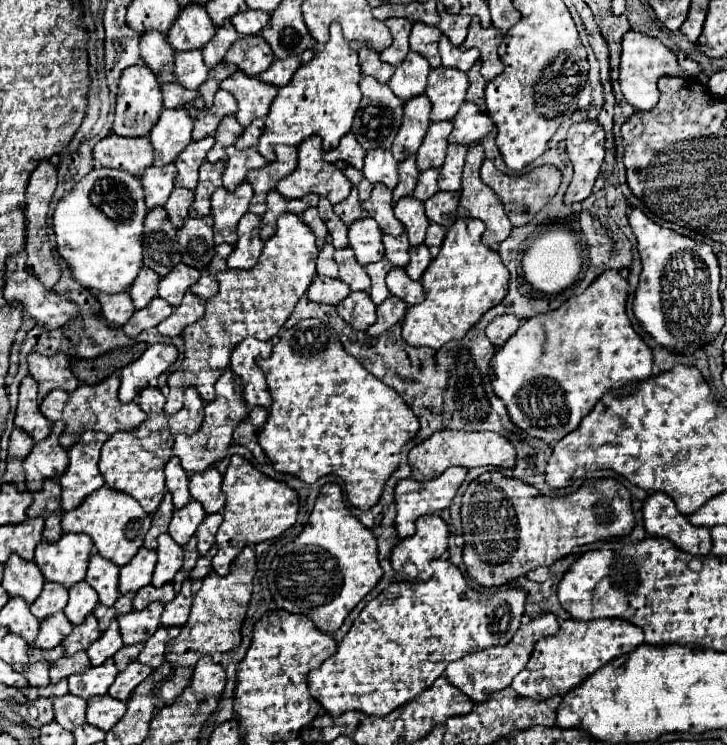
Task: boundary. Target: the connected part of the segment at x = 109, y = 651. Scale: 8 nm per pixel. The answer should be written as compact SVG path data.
M113 618L109 628L101 634L99 640L95 640L89 648L87 648L87 654L89 654L89 660L93 666L99 666L103 664L107 658L111 658L119 648L123 648L123 640L119 636L119 628L117 628L117 620Z

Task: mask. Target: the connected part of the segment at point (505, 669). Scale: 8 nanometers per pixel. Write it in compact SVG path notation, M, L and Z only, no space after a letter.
M543 614L539 618L531 618L527 624L523 624L515 632L515 636L505 646L483 648L479 652L473 652L469 656L463 656L463 658L453 660L451 664L447 664L445 676L453 686L457 686L463 694L467 694L473 702L483 702L493 692L499 692L499 690L507 688L511 684L511 680L525 668L525 664L527 664L527 660L531 656L535 640L539 640L543 636L551 636L557 630L559 630L559 622L557 622L557 618L553 614Z

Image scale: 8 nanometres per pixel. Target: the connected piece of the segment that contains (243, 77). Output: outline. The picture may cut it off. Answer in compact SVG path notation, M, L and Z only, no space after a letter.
M235 72L233 76L225 78L221 82L221 88L235 96L239 104L235 118L243 128L251 124L251 120L265 116L269 112L271 100L277 94L277 88L273 84L261 82L259 78L251 78L245 72Z

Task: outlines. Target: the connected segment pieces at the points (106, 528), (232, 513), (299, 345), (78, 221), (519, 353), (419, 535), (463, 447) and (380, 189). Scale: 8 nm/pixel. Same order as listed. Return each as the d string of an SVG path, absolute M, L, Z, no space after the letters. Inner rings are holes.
M103 486L91 492L75 510L63 512L61 524L63 532L83 532L91 536L99 556L115 562L117 566L125 566L143 546L143 538L151 526L151 516L131 496L125 496L119 490Z
M231 456L221 488L225 494L225 508L223 508L225 520L219 526L219 532L215 536L217 554L213 556L211 562L213 562L213 570L219 576L225 576L229 572L231 560L235 560L235 556L239 556L239 552L245 546L253 546L263 540L277 538L297 522L299 496L285 482L273 480L263 472L259 472L243 456Z
M305 318L293 328L287 328L273 348L273 354L267 360L259 360L259 368L267 378L273 404L267 422L257 432L257 440L275 470L295 474L307 484L313 484L321 476L335 474L343 478L347 498L355 508L371 508L379 500L389 474L399 466L401 446L419 430L419 420L405 400L347 354L337 332L327 320L319 318Z
M93 168L65 198L61 198L53 212L53 232L57 242L57 252L69 266L73 278L87 290L99 290L107 294L127 290L135 276L141 270L143 248L143 218L147 214L147 206L143 200L141 180L129 172L115 168Z
M605 270L587 286L583 294L571 296L557 310L527 318L519 330L503 346L497 348L491 360L493 390L507 406L511 420L529 436L541 438L547 444L555 444L559 438L579 426L581 418L591 412L595 402L607 390L621 392L651 376L651 348L633 330L631 320L625 312L627 290L629 284L617 270Z
M437 514L421 516L415 522L415 534L409 538L403 538L393 550L391 550L391 566L397 572L399 580L409 580L409 576L403 572L405 562L413 562L417 566L417 582L431 578L431 566L429 560L439 558L447 550L447 538L449 530L447 524Z
M439 430L425 438L421 444L413 446L409 452L409 466L415 480L431 480L445 472L449 466L515 466L515 448L503 436L495 432L463 432L463 430Z
M375 184L373 186L373 194L369 200L361 202L363 210L367 210L367 214L377 220L379 228L385 232L385 234L391 234L391 236L399 236L403 234L405 226L401 224L401 220L395 218L393 214L393 202L391 202L391 188L387 188L385 184Z

